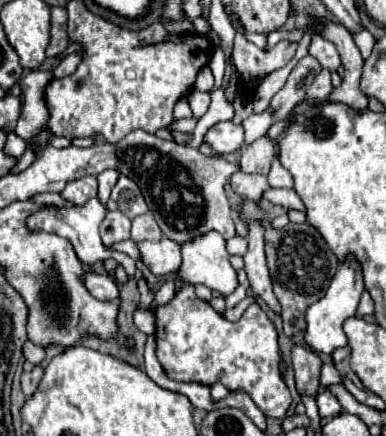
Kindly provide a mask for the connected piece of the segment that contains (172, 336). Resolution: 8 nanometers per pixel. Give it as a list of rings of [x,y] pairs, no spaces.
[[[186,283],[166,305],[160,305],[154,309],[156,315],[156,357],[162,363],[166,375],[174,381],[196,381],[202,385],[214,385],[222,383],[230,391],[244,391],[250,395],[250,399],[256,403],[256,407],[266,417],[278,417],[284,419],[286,411],[292,403],[290,391],[280,375],[278,363],[280,363],[280,351],[278,351],[278,331],[274,323],[268,319],[268,315],[262,311],[258,303],[250,305],[242,319],[228,321],[222,313],[218,313],[210,303],[202,301],[194,293],[194,285]]]

